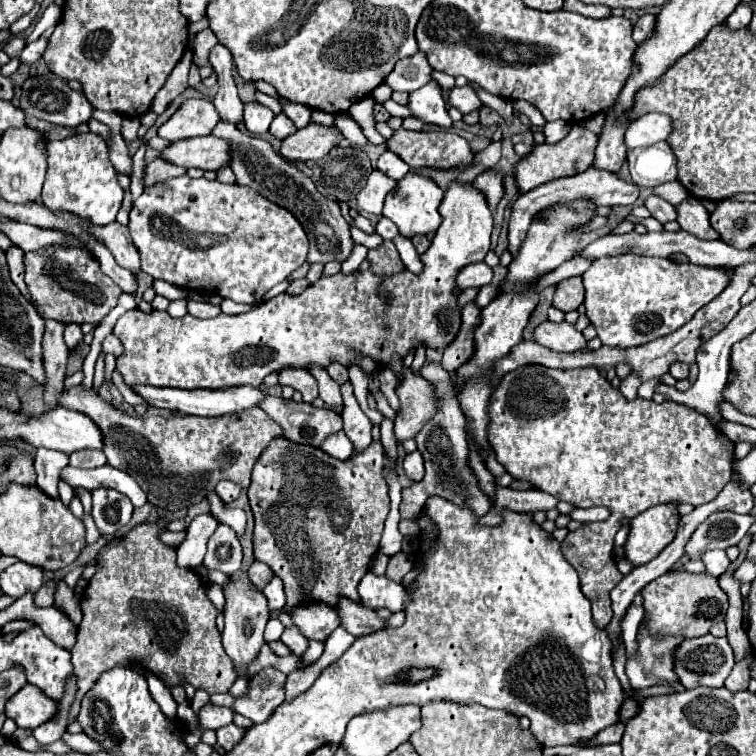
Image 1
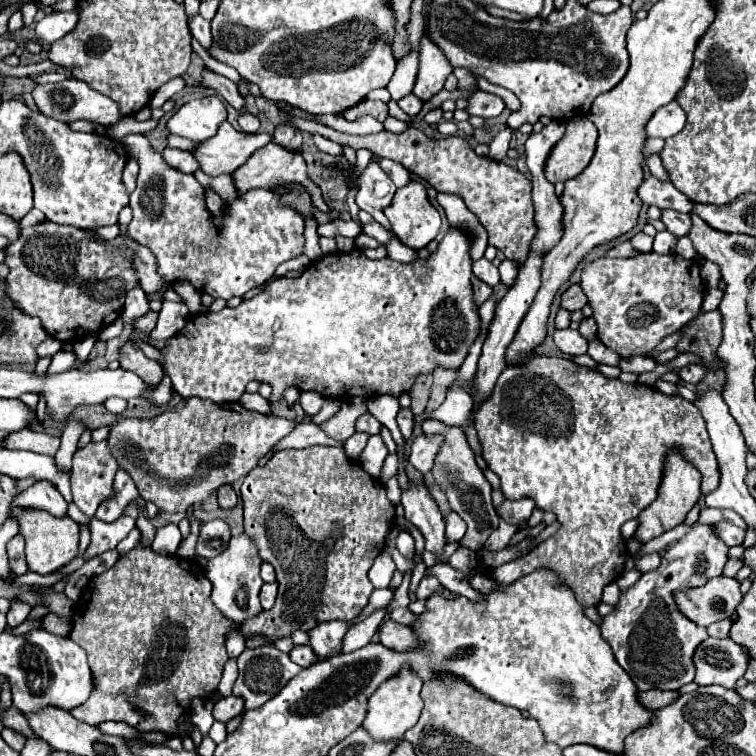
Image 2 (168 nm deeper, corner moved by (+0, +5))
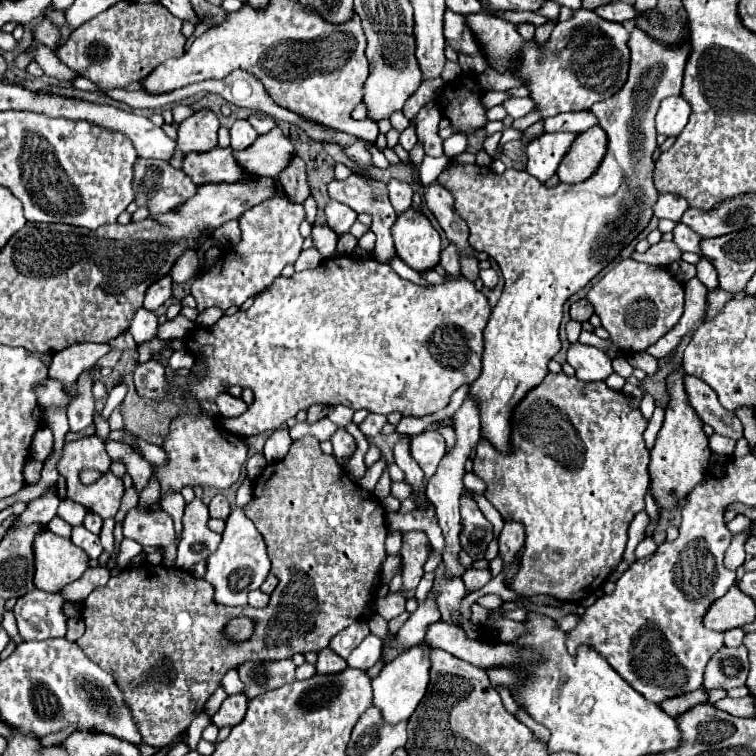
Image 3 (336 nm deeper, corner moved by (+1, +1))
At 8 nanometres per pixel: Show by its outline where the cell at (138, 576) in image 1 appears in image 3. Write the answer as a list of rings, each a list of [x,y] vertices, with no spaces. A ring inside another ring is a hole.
[[[303,436],[293,442],[283,460],[269,464],[261,472],[245,514],[265,538],[271,572],[279,578],[265,608],[247,610],[245,606],[229,608],[217,604],[213,600],[213,586],[207,580],[197,580],[181,568],[155,568],[149,562],[125,568],[119,576],[109,578],[105,586],[95,588],[83,602],[81,616],[87,630],[77,644],[97,666],[113,674],[125,694],[133,720],[141,728],[145,744],[161,748],[187,730],[191,720],[205,710],[205,702],[221,686],[221,678],[231,668],[239,668],[243,662],[269,662],[291,658],[293,654],[321,652],[335,634],[353,622],[365,620],[365,612],[375,600],[381,584],[381,564],[387,558],[385,510],[381,510],[379,500],[371,492],[345,474],[333,456],[321,452],[315,436]],[[235,616],[249,616],[255,622],[251,640],[237,644],[223,638],[225,622]]]

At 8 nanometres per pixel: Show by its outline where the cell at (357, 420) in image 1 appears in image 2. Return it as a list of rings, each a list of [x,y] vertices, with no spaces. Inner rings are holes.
[[[364,414],[356,420],[356,430],[358,432],[366,432],[366,434],[378,434],[380,432],[380,422],[372,416],[372,414]]]

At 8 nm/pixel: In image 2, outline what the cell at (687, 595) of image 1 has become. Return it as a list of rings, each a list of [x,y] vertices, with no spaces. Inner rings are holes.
[[[728,576],[710,578],[704,586],[674,592],[678,610],[698,626],[710,626],[712,622],[728,618],[740,600],[740,582]]]

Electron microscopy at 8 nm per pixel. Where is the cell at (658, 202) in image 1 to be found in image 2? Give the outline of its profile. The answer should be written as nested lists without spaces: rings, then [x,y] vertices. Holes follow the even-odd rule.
[[[662,210],[660,220],[664,222],[666,230],[672,232],[674,236],[684,236],[690,230],[690,216],[676,212],[676,210]]]

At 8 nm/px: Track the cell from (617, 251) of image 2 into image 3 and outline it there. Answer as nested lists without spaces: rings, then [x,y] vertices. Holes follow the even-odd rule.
[[[661,240],[659,244],[651,246],[645,254],[639,254],[639,252],[633,252],[631,258],[639,260],[639,262],[647,262],[647,264],[655,264],[655,266],[667,266],[671,262],[677,262],[681,260],[681,250],[675,242],[665,242]]]

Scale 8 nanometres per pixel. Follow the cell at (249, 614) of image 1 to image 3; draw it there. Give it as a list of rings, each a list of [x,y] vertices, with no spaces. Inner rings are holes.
[[[245,478],[241,488],[237,490],[235,510],[227,518],[223,538],[221,538],[217,550],[207,558],[205,580],[211,582],[211,586],[215,588],[215,602],[225,604],[225,606],[245,606],[247,594],[251,590],[257,590],[265,582],[265,578],[269,576],[269,570],[271,570],[271,562],[269,562],[261,534],[255,528],[255,524],[243,514],[243,506],[251,500],[251,492],[253,492],[253,482],[249,478]]]

